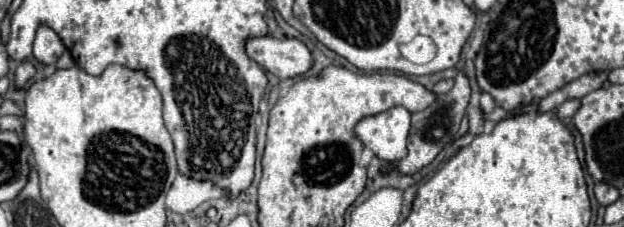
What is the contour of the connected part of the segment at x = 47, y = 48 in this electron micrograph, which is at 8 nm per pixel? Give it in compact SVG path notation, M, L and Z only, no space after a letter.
M41 26L37 30L37 38L35 38L35 46L33 46L33 56L41 64L55 64L63 52L65 52L65 46L59 40L59 36L51 28Z

